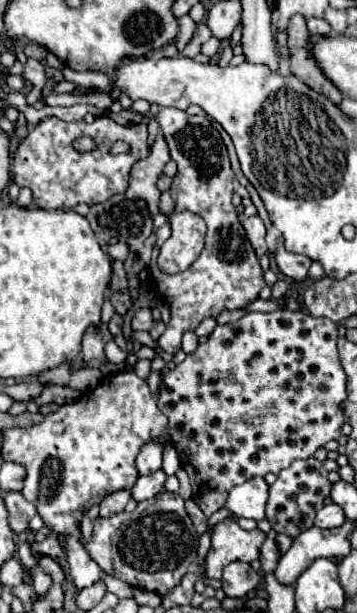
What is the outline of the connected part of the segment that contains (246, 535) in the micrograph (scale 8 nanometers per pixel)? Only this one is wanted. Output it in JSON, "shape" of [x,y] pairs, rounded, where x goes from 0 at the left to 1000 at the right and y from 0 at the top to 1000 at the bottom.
{"shape":[[[625,848],[602,858],[591,894],[574,907],[580,943],[619,943],[625,927],[658,914],[714,917],[725,910],[742,871],[725,865],[681,865],[653,848]]]}

